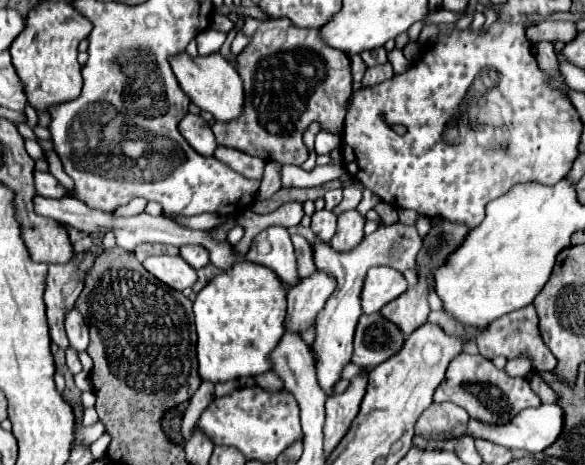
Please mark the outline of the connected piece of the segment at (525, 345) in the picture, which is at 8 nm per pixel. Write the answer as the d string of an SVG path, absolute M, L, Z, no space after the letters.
M533 306L515 310L511 314L505 314L503 318L497 318L495 322L491 322L487 326L487 330L483 328L477 334L477 348L481 352L481 356L493 360L495 356L505 356L507 360L519 358L519 356L527 356L533 364L535 372L545 372L545 370L553 370L557 366L557 358L551 354L551 350L543 344L541 334L539 334L539 326L537 326L537 312Z

